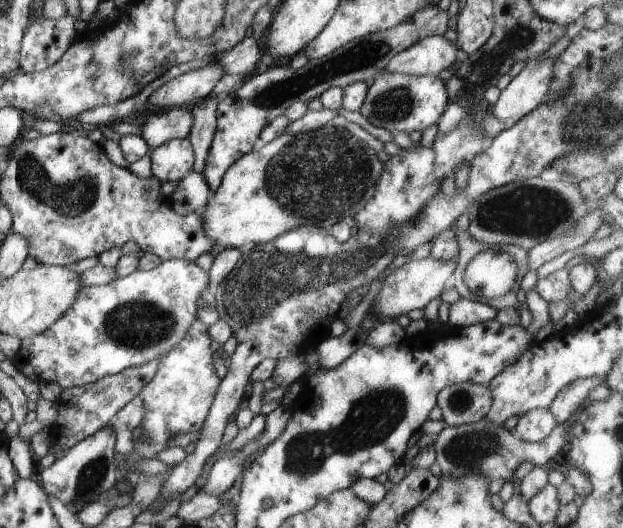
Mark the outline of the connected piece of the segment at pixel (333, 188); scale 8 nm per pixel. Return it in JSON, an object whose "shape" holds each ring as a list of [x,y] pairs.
{"shape":[[[331,123],[309,132],[283,133],[261,149],[247,152],[229,165],[219,187],[205,203],[201,231],[207,239],[224,248],[238,248],[247,242],[262,244],[301,225],[314,226],[330,233],[339,219],[350,220],[359,209],[365,207],[375,193],[381,171],[383,163],[378,159],[377,151]]]}

